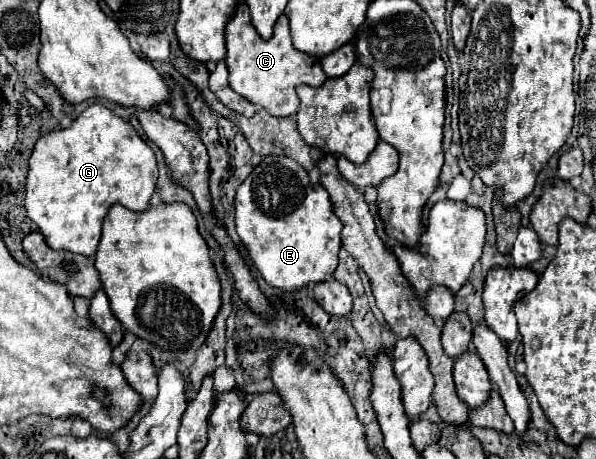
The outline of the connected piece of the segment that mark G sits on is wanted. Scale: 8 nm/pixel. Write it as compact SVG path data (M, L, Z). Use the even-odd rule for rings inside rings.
M102 104L88 106L66 130L50 132L36 142L30 156L26 182L26 216L40 228L46 244L52 250L68 250L82 256L94 256L100 242L102 220L110 206L122 204L132 212L144 212L150 206L158 180L156 156L150 146L138 136L130 122L116 116Z

